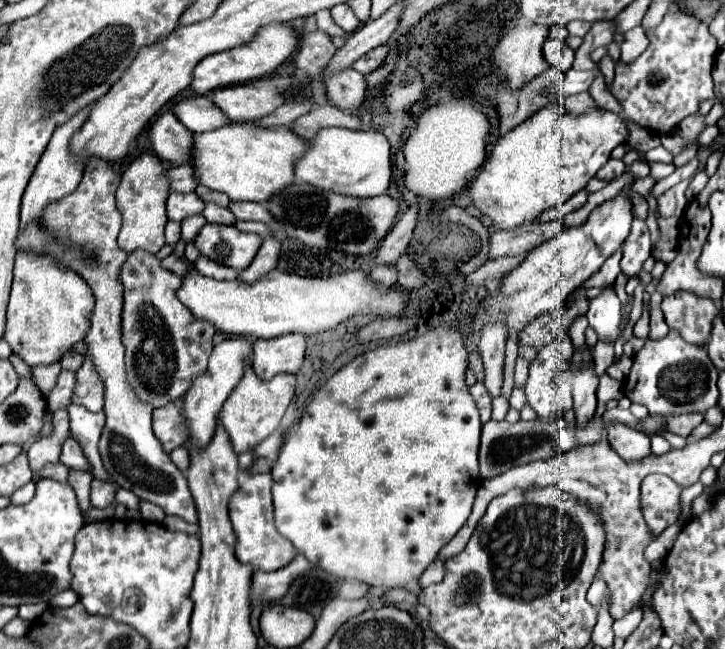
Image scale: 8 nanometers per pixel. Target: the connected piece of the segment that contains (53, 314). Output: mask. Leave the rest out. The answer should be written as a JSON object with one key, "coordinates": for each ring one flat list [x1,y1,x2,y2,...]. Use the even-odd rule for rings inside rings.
{"coordinates":[[16,253,4,339,30,367,52,365,64,351,72,349,74,343,84,341,90,329,92,309,92,289,78,273,56,265,56,261,50,261,48,257,38,257,36,253]]}

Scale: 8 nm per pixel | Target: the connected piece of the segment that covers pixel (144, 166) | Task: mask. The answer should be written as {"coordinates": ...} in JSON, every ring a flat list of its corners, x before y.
{"coordinates":[[152,153,136,157,128,169,122,173,120,187,116,191,116,205,122,213,122,229,118,235,118,245,132,253,134,249,146,249,148,253,158,253,164,245,164,225,166,225,166,199,168,199,168,181,164,177,164,165]]}

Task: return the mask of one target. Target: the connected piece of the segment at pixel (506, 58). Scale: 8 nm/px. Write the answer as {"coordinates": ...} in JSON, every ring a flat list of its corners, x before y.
{"coordinates":[[516,25,498,41,489,61,502,67,508,77,512,75,512,89,518,89,548,67,542,57,542,45,546,39,546,25]]}

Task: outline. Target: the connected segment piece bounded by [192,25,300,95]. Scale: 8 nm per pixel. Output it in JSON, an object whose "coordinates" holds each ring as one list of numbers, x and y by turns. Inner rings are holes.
{"coordinates":[[266,25,266,29,262,29,262,33,258,33,258,37,254,37,254,41,250,41,250,45,214,53,214,55,202,59,194,69,192,91,198,95,208,95,210,91,214,91,218,87,246,83,246,81,270,75,298,49,298,41,300,41,300,37,290,25]]}

